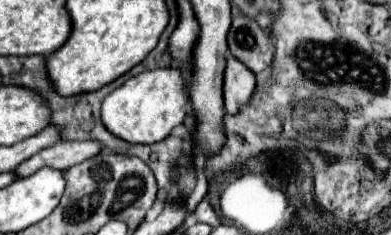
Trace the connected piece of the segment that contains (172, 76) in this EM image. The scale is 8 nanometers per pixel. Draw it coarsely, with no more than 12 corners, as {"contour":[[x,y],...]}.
{"contour":[[180,68],[128,78],[102,102],[118,138],[152,144],[184,122]]}

